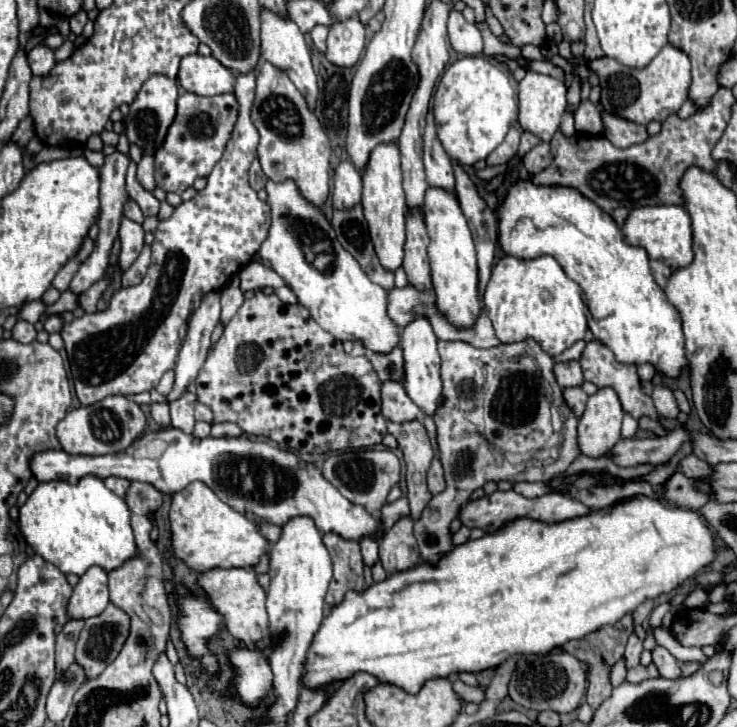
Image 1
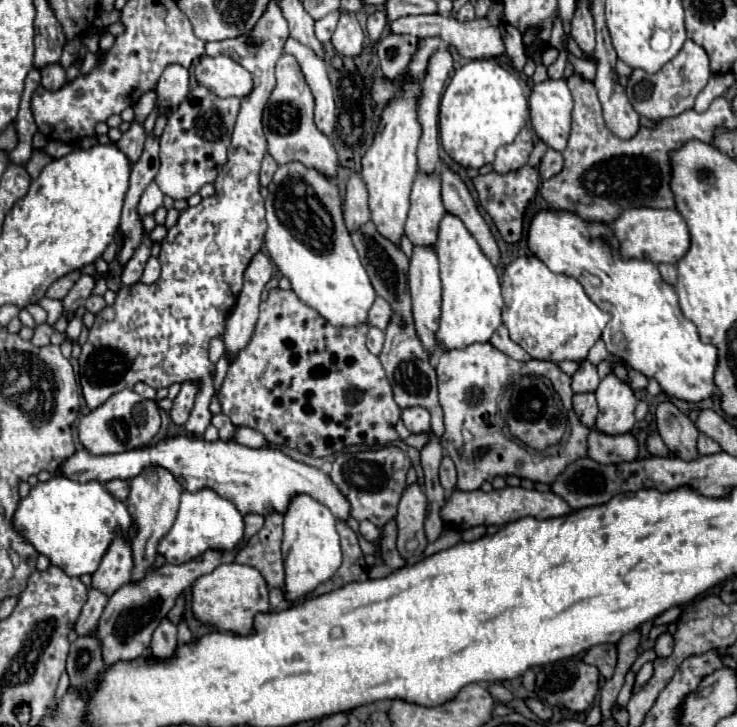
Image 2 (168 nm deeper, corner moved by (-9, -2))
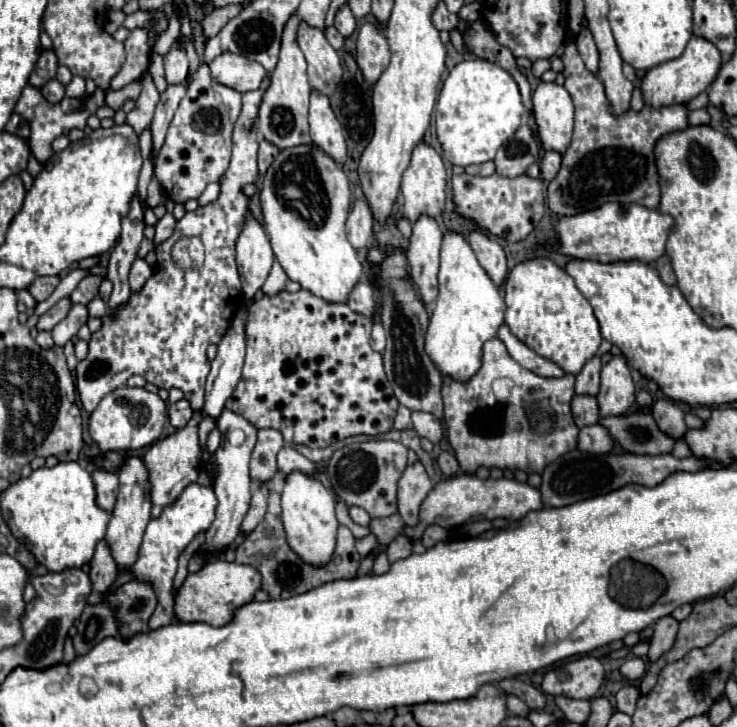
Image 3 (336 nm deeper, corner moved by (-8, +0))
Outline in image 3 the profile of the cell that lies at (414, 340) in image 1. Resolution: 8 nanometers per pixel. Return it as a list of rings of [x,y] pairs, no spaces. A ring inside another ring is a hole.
[[[420,216],[412,226],[410,246],[406,250],[410,278],[420,300],[428,306],[438,296],[438,258],[440,258],[442,230],[434,218]]]

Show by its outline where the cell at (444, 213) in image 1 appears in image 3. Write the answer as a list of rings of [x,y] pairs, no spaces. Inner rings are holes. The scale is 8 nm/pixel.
[[[446,230],[442,238],[438,282],[440,294],[436,298],[426,332],[426,352],[442,374],[466,380],[480,370],[482,344],[496,336],[500,324],[504,322],[506,304],[498,286],[480,266],[468,240],[454,230]]]

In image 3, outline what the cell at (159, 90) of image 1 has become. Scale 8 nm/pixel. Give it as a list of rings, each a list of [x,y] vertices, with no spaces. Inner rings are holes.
[[[172,46],[170,52],[164,56],[164,68],[166,68],[166,82],[168,84],[182,84],[188,76],[186,52]]]

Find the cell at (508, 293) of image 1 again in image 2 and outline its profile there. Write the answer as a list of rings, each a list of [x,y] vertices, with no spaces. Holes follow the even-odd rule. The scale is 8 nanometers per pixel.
[[[521,256],[513,260],[503,272],[501,286],[505,300],[503,324],[507,326],[511,340],[535,360],[583,362],[611,318],[589,300],[575,278],[551,272],[535,256]]]

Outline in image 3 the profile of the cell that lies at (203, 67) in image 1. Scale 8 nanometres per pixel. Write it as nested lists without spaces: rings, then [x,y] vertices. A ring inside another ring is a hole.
[[[222,52],[208,66],[216,84],[228,86],[242,94],[256,90],[266,76],[266,70],[258,62],[230,52]]]

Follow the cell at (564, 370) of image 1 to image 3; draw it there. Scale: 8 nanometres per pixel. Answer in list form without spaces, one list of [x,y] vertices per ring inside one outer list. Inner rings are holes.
[[[594,356],[576,374],[576,394],[596,394],[600,388],[600,358]]]

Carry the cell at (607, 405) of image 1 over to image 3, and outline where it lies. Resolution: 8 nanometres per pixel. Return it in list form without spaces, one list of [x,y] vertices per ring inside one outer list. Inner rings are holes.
[[[614,356],[606,366],[602,366],[602,382],[598,392],[600,416],[620,416],[634,404],[634,382],[624,356]]]

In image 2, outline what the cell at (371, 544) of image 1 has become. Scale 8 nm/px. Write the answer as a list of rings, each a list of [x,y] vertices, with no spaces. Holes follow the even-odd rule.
[[[363,520],[363,522],[359,524],[359,530],[361,530],[361,534],[363,534],[369,542],[375,542],[375,540],[379,538],[379,534],[381,534],[381,530],[379,530],[375,524],[371,524],[369,520]]]

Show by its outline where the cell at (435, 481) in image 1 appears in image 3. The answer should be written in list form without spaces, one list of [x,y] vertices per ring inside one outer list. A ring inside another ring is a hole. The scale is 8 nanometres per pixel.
[[[442,452],[442,454],[438,456],[438,466],[440,466],[440,470],[442,470],[442,474],[444,474],[446,478],[456,476],[456,474],[460,472],[460,470],[458,470],[458,462],[456,462],[456,458],[454,458],[452,452]]]

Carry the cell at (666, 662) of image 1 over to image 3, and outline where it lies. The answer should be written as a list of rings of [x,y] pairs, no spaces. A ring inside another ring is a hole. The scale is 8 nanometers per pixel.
[[[672,616],[660,618],[660,620],[654,624],[654,634],[652,634],[650,652],[648,652],[648,658],[650,658],[652,662],[658,660],[662,654],[666,654],[666,652],[674,646],[676,632],[678,632],[678,622],[676,622]]]

